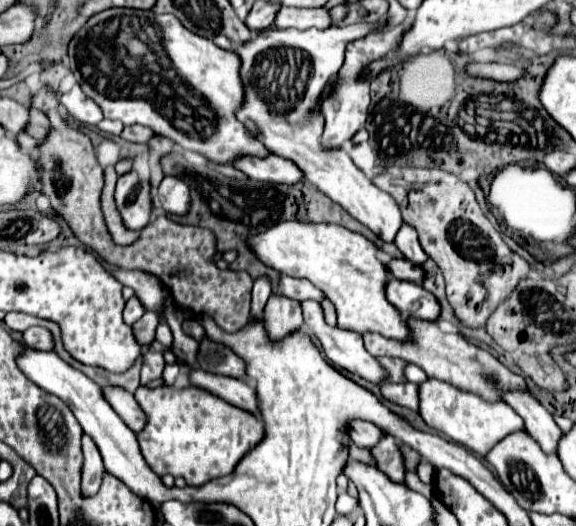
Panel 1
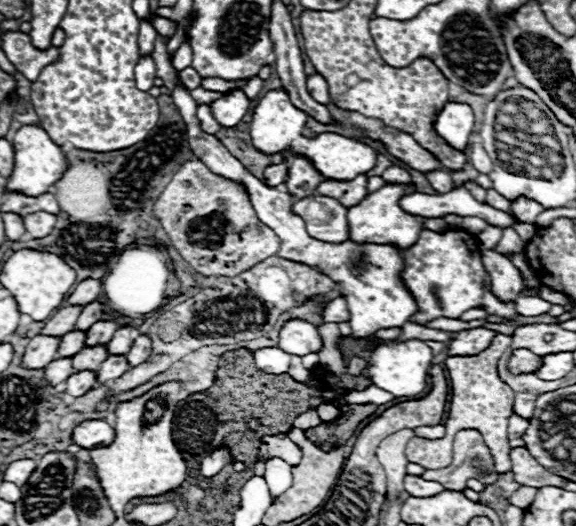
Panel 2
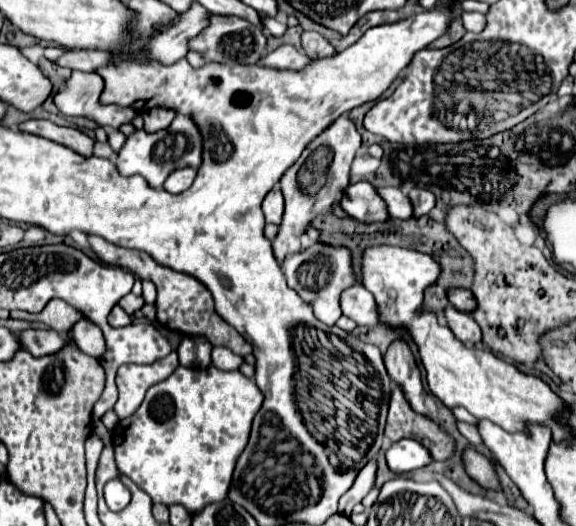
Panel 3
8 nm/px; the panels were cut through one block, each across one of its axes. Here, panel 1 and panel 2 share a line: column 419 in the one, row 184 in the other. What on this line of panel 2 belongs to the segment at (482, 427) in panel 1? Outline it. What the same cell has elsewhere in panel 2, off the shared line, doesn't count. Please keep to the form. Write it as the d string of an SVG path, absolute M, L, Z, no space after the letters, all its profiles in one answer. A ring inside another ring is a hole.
M384 184L378 192L368 194L360 204L348 208L348 228L350 228L350 238L348 240L352 240L352 242L370 242L370 244L392 244L400 250L406 250L412 244L416 244L424 218L406 214L398 206L400 196L408 194L410 190L414 190L412 184L410 186Z

